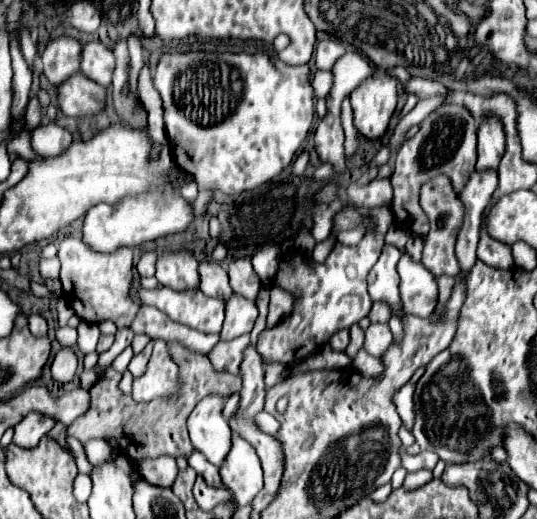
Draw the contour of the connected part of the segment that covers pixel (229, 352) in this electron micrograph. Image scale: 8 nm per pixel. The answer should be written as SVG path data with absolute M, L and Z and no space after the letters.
M248 334L228 340L228 342L220 340L216 344L216 348L212 348L208 352L208 358L214 364L214 368L218 368L222 372L230 372L230 374L240 374L242 352L246 346L248 346Z

